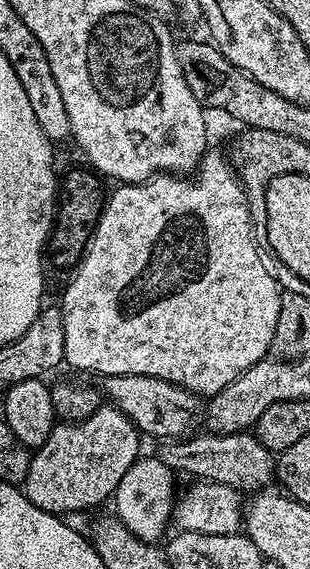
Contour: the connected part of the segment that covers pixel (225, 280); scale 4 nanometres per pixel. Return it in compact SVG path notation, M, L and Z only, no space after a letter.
M214 151L207 152L198 163L198 181L186 175L155 175L148 181L122 183L118 190L106 198L106 206L98 220L96 231L88 243L86 253L73 270L74 278L62 297L60 308L64 319L65 364L86 373L102 373L103 378L116 375L152 375L173 385L182 385L190 393L213 395L232 383L248 367L263 360L271 352L276 335L276 323L280 319L280 299L283 290L278 280L268 275L268 267L262 262L263 250L254 239L254 225L250 222L250 200L242 188L237 172L229 160Z

